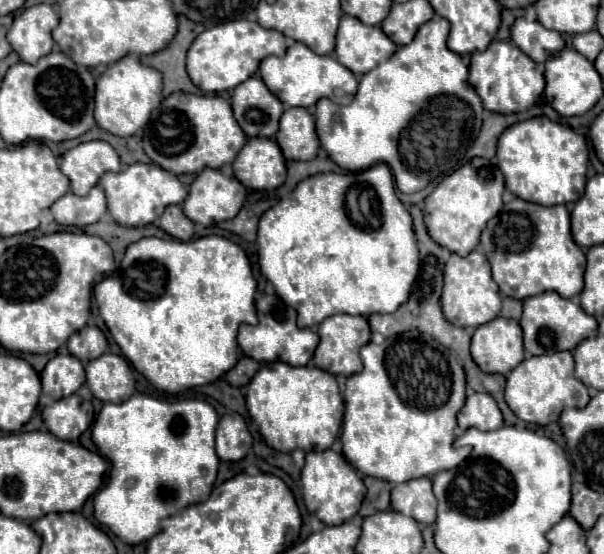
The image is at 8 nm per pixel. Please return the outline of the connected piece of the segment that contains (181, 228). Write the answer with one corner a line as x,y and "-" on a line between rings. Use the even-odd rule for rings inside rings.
180,206
166,208
166,214
160,218
160,228
178,240
190,240
194,236
194,222
184,216

